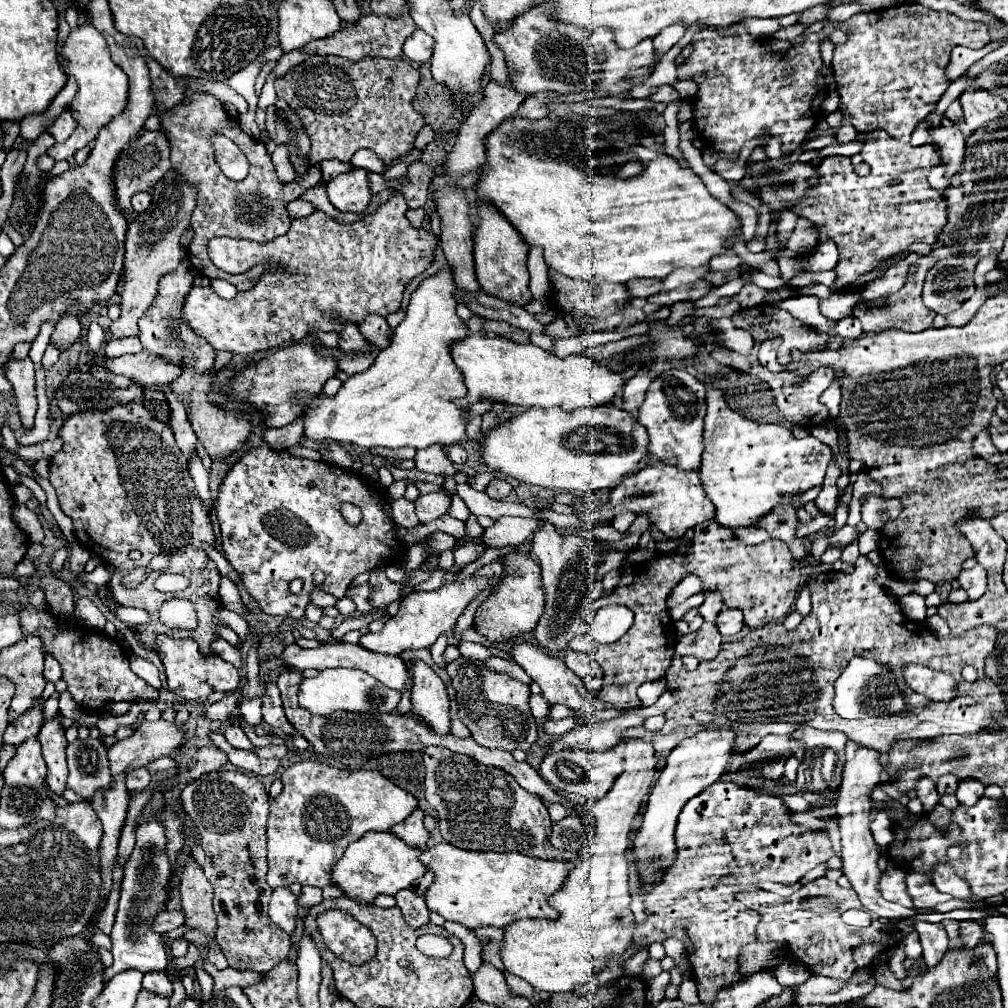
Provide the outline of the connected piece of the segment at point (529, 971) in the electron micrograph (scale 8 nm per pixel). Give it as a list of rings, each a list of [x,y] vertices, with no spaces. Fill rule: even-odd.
[[[634,739],[634,741],[626,741],[622,749],[624,749],[624,771],[618,775],[618,779],[614,781],[614,787],[606,793],[606,797],[602,797],[598,803],[592,805],[594,815],[598,819],[596,831],[590,837],[590,841],[582,847],[582,851],[578,851],[578,859],[576,859],[578,863],[574,865],[574,871],[570,871],[570,875],[566,877],[560,891],[548,899],[550,907],[558,909],[560,917],[554,921],[520,919],[520,921],[510,923],[510,927],[504,927],[504,945],[502,945],[504,973],[512,973],[526,979],[536,991],[568,993],[574,987],[588,983],[592,975],[600,973],[606,967],[608,959],[622,955],[622,951],[632,941],[636,923],[630,911],[628,859],[626,859],[626,851],[630,849],[628,835],[630,835],[632,819],[640,811],[640,805],[648,797],[660,771],[656,769],[658,757],[654,755],[652,743]]]

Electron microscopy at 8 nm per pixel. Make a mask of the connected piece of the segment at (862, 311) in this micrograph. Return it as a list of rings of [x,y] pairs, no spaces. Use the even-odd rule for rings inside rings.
[[[926,255],[926,257],[920,257],[918,261],[916,261],[916,271],[914,271],[914,275],[910,275],[908,277],[908,281],[906,281],[906,285],[898,291],[898,293],[892,293],[892,295],[886,295],[886,297],[878,297],[878,299],[872,299],[872,301],[864,301],[861,299],[854,305],[854,309],[852,309],[852,315],[856,315],[856,317],[860,320],[862,324],[862,329],[864,332],[880,332],[882,329],[877,327],[909,327],[910,322],[910,330],[913,332],[920,332],[924,329],[931,327],[932,321],[934,320],[935,313],[929,312],[927,316],[922,317],[920,322],[916,320],[912,320],[912,318],[917,316],[920,310],[923,311],[924,303],[922,302],[922,285],[924,285],[924,279],[926,279],[926,273],[936,265],[936,261],[938,259],[934,259],[934,257],[930,257],[930,255]]]

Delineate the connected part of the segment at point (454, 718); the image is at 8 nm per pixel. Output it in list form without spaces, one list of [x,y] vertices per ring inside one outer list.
[[[448,683],[446,684],[446,689],[450,697],[451,732],[459,738],[469,737],[469,729],[462,723],[462,721],[458,717],[458,703],[456,701],[456,691]]]

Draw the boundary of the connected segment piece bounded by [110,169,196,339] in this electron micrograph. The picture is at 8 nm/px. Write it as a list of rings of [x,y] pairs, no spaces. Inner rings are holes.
[[[170,169],[152,191],[152,205],[140,213],[128,227],[126,233],[126,255],[124,255],[124,291],[122,291],[122,315],[112,321],[110,333],[114,339],[136,337],[138,335],[138,319],[146,313],[150,303],[158,293],[158,281],[162,275],[174,271],[184,257],[184,249],[180,247],[180,235],[190,225],[190,215],[196,207],[194,187],[190,187],[182,175]]]

